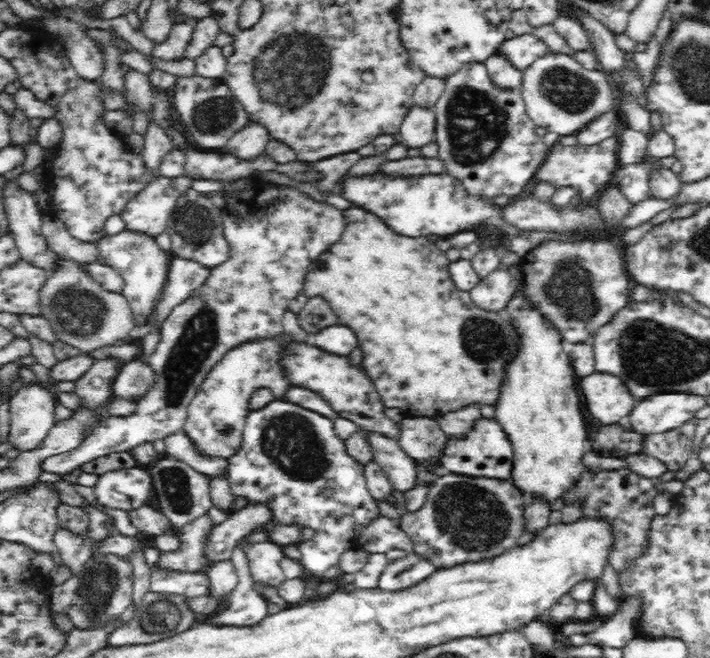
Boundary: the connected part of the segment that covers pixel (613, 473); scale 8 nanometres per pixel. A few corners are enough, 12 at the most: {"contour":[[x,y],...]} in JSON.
{"contour":[[628,468],[588,470],[563,505],[606,515],[618,574],[648,552],[653,479]]}

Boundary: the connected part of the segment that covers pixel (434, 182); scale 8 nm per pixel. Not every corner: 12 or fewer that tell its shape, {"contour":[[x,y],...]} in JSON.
{"contour":[[445,171],[348,180],[348,200],[404,236],[474,224],[507,234],[491,200]]}

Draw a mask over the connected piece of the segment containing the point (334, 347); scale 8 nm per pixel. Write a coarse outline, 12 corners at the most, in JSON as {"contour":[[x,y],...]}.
{"contour":[[340,322],[311,334],[310,343],[348,354],[356,332]]}

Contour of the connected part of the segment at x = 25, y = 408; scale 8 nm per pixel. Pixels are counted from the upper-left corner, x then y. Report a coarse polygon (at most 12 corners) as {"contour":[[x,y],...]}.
{"contour":[[23,386],[8,406],[6,438],[38,448],[56,423],[46,388]]}

